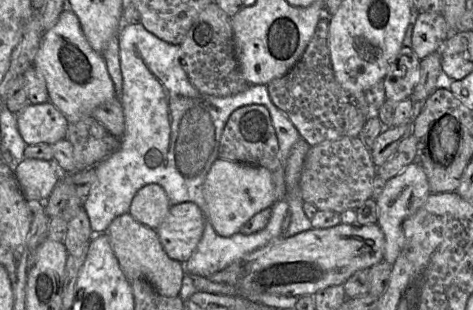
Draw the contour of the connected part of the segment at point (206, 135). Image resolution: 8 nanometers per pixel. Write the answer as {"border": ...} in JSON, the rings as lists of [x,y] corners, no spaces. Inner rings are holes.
{"border":[[[134,24],[121,25],[121,30],[111,38],[104,50],[108,72],[123,107],[125,132],[121,138],[120,149],[97,163],[97,182],[82,203],[94,233],[105,233],[116,217],[128,213],[136,193],[148,184],[160,185],[165,190],[171,205],[193,202],[207,217],[203,184],[213,163],[220,159],[219,145],[224,127],[233,111],[240,107],[256,104],[268,110],[283,163],[286,162],[292,146],[301,138],[286,113],[272,102],[266,85],[250,85],[246,90],[226,97],[199,92],[189,81],[181,64],[179,45],[159,39],[147,31],[142,24]]]}

